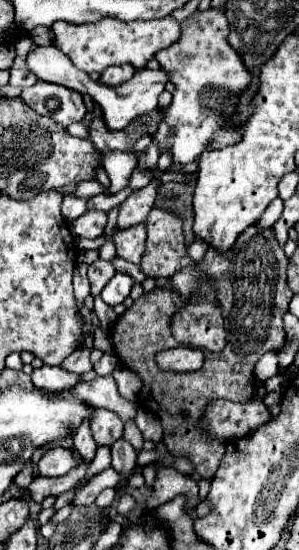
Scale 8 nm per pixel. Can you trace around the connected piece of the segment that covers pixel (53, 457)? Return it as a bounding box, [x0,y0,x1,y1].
[38,447,78,477]

